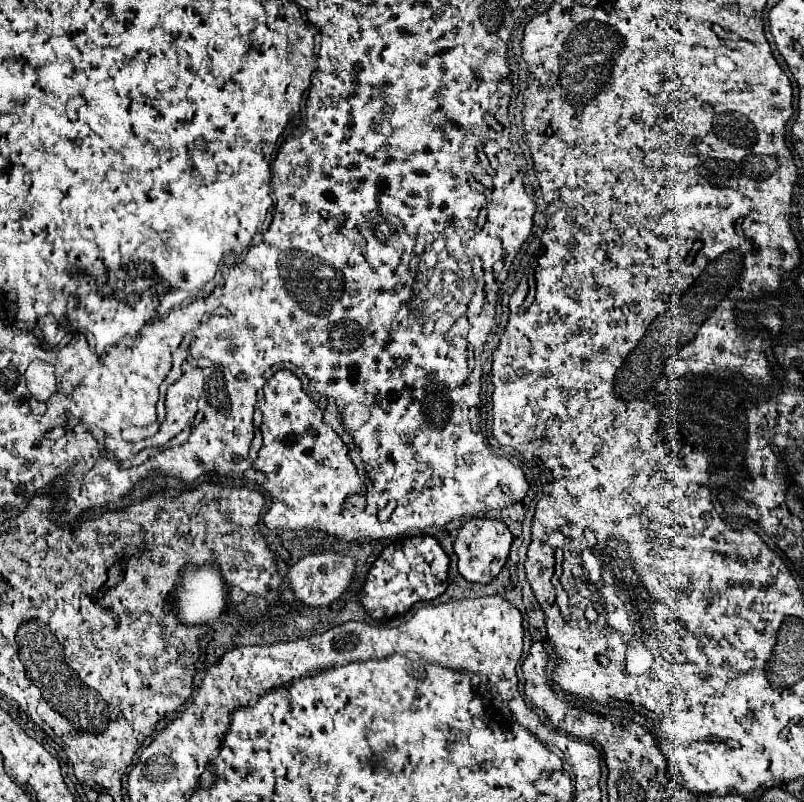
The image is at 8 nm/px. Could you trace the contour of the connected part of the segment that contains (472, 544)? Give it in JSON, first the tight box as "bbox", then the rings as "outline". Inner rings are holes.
{"bbox":[454,517,512,583],"outline":[[[480,517],[468,519],[462,525],[462,529],[458,531],[456,541],[454,541],[454,551],[458,555],[460,575],[472,583],[490,583],[504,567],[504,563],[508,559],[510,545],[512,545],[512,535],[502,521],[480,519]]]}

